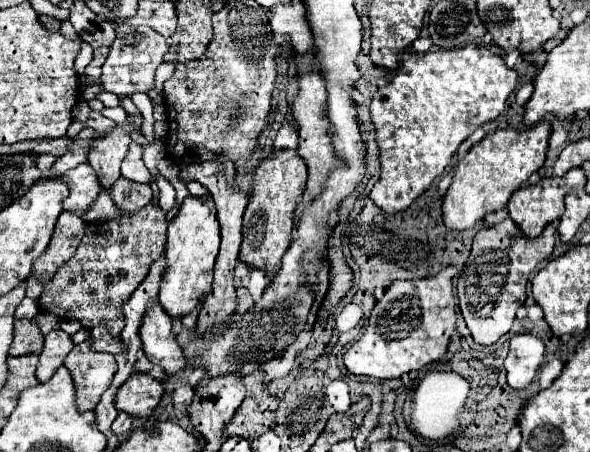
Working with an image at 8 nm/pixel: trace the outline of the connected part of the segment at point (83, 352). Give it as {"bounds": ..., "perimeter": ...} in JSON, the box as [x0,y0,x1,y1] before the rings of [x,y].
{"bounds":[64,339,116,411],"perimeter":[[[86,339],[84,343],[74,345],[74,349],[68,353],[64,365],[76,383],[78,409],[94,411],[94,407],[100,401],[100,395],[112,383],[112,377],[116,371],[114,357],[110,353],[92,351],[90,339]]]}

